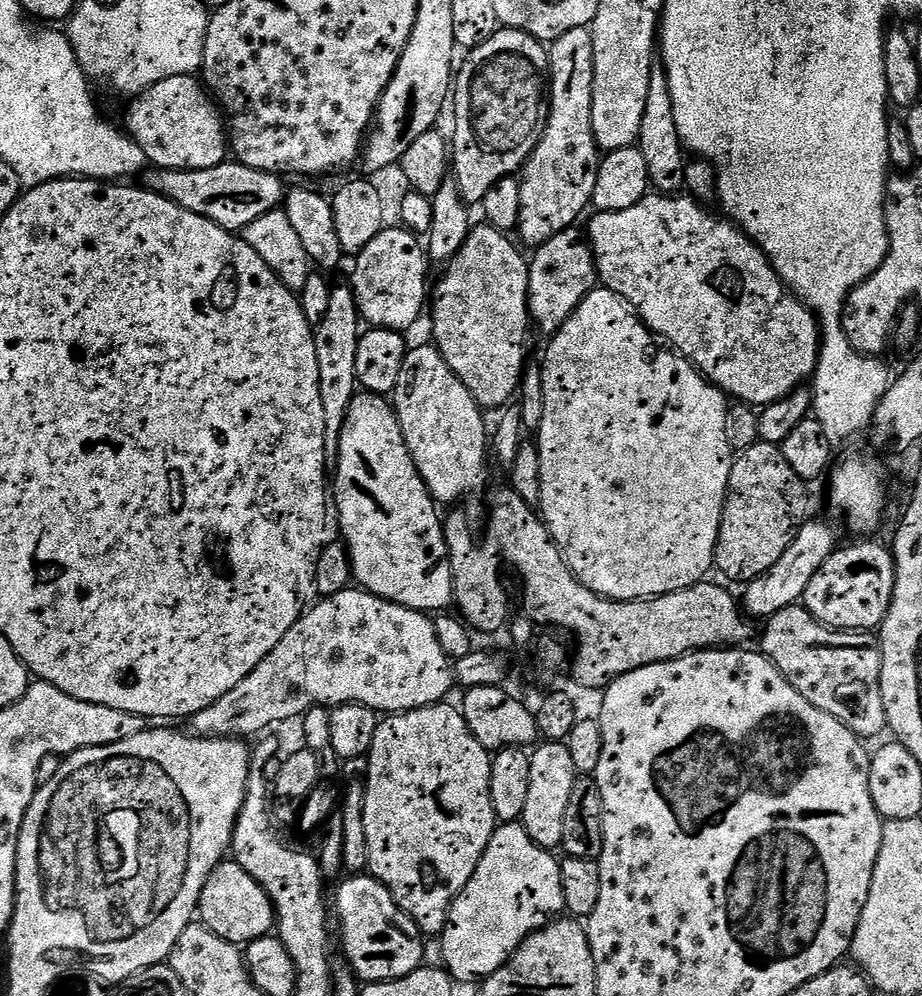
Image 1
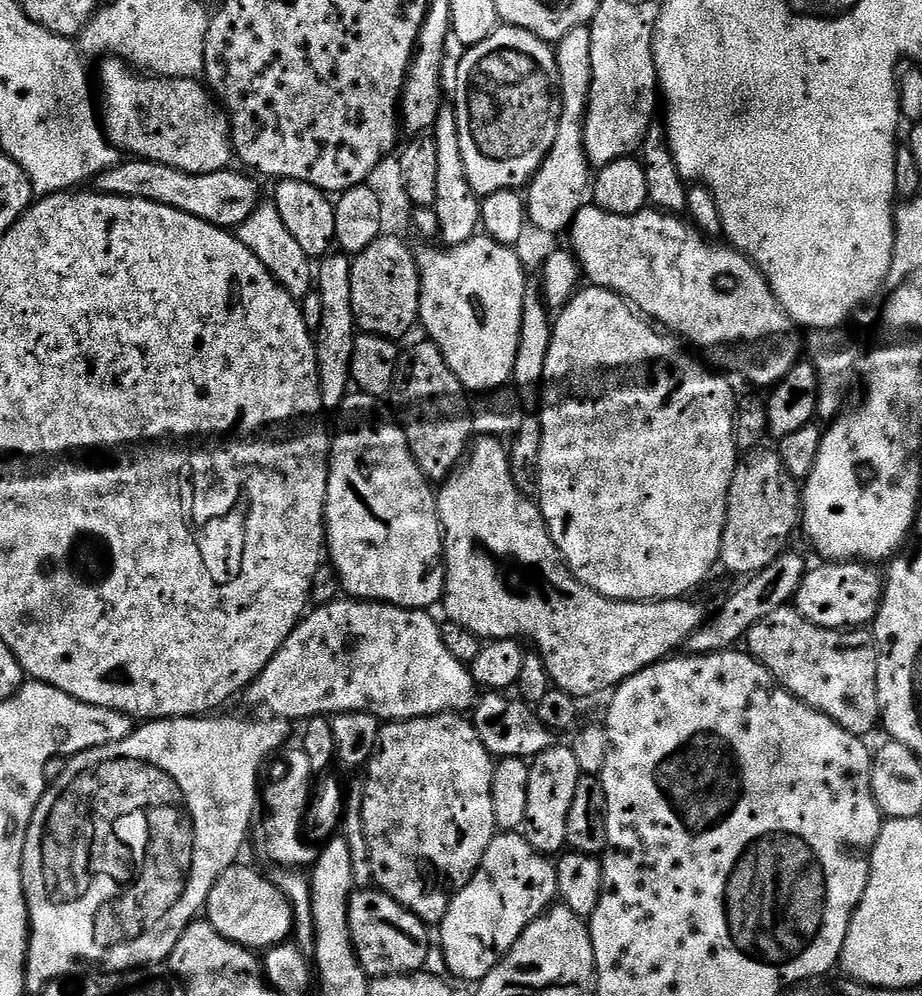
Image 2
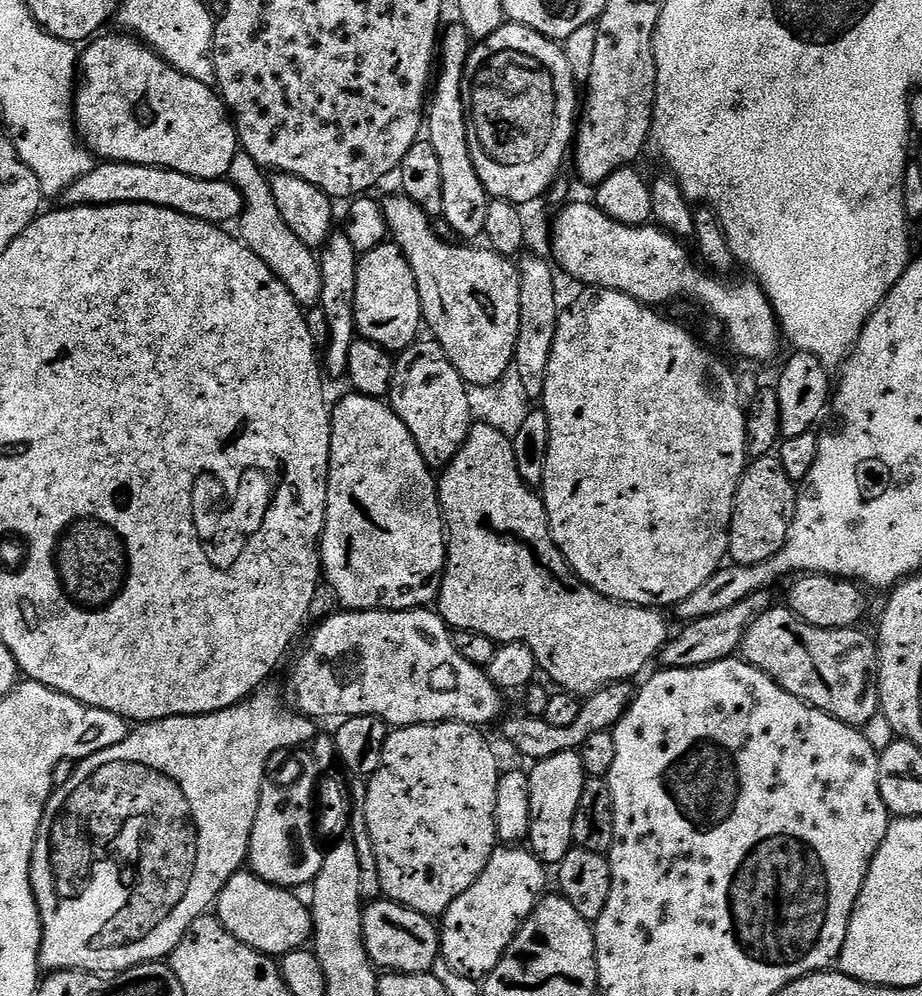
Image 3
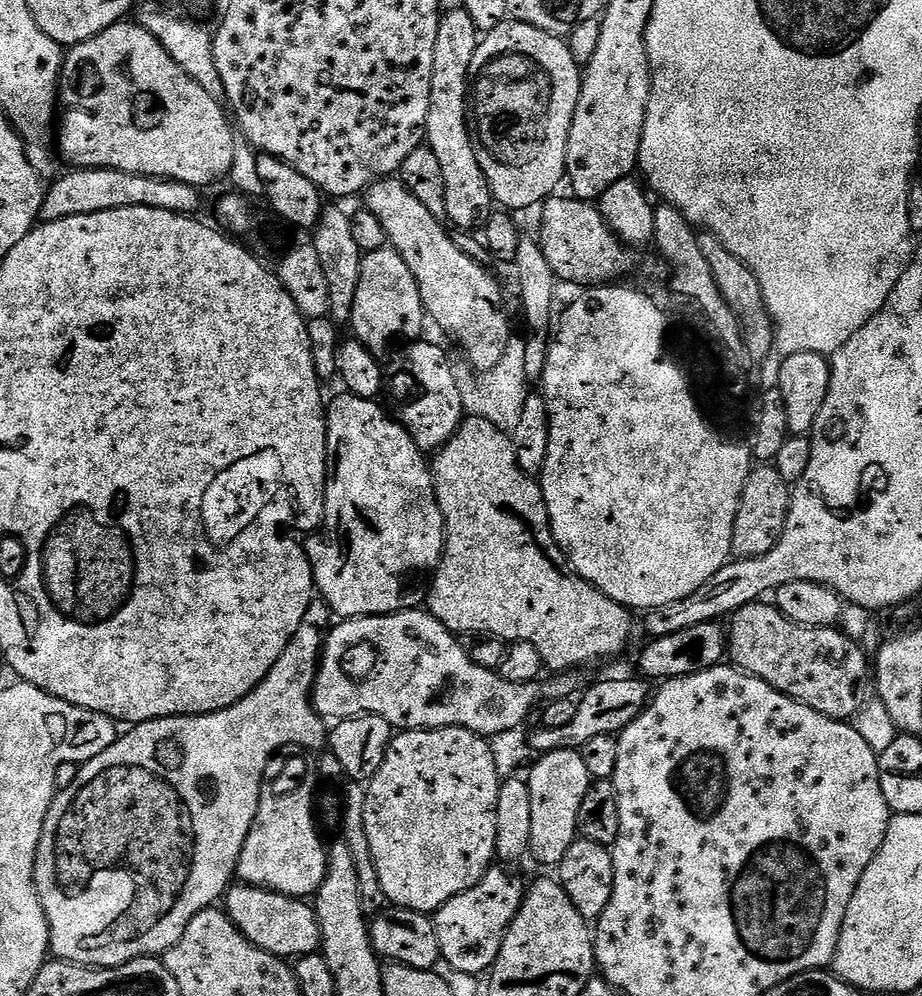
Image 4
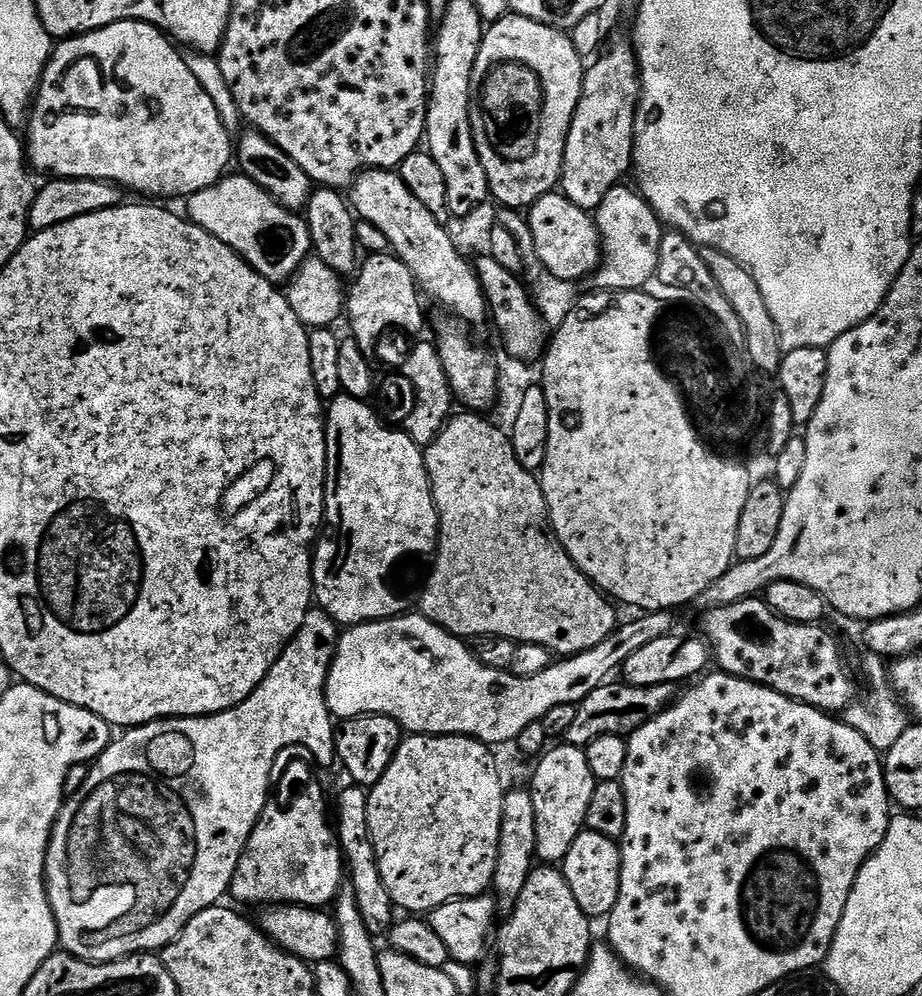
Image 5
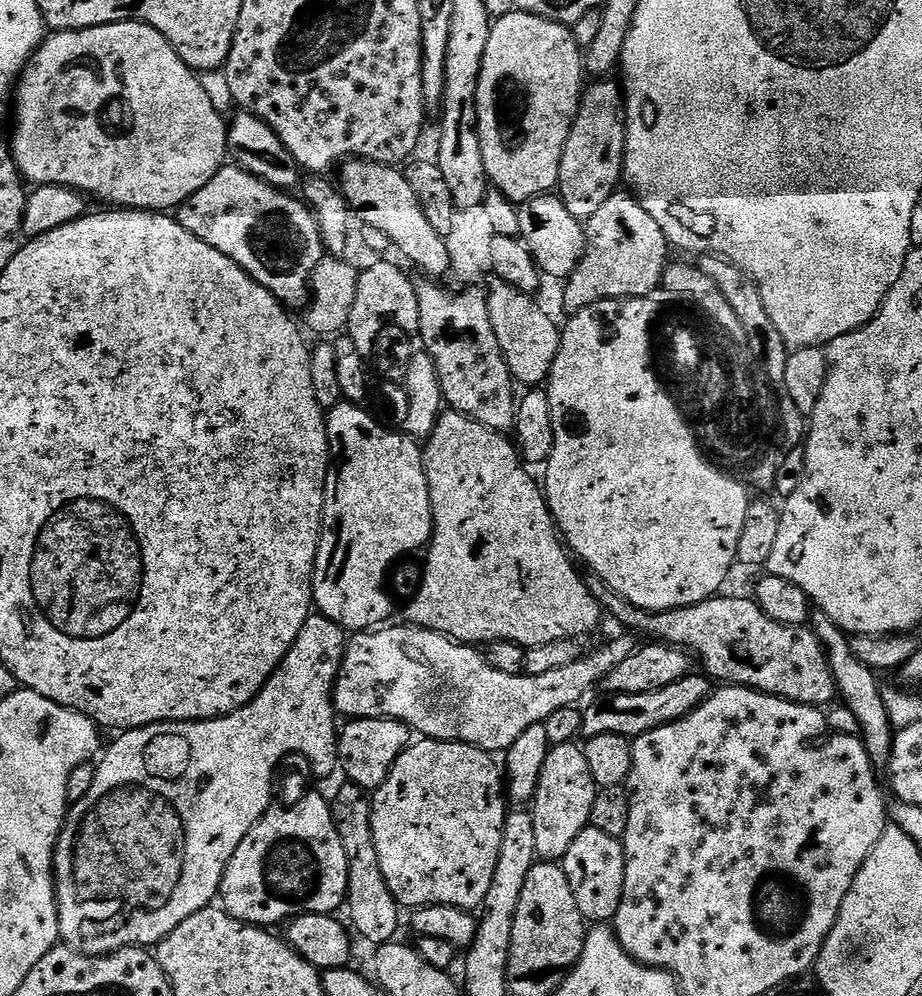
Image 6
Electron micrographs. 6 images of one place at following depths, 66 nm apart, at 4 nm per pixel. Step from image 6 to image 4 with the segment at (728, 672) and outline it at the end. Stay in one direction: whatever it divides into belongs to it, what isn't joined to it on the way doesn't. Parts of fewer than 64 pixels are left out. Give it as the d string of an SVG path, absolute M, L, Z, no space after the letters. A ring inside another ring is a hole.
M757 602L742 606L731 613L726 631L728 634L727 655L732 656L731 663L742 672L748 672L758 679L764 680L774 690L786 694L802 706L810 706L810 710L818 710L831 720L851 721L864 706L870 692L870 660L855 639L852 640L839 627L815 628L802 626L798 622L790 622L771 603Z

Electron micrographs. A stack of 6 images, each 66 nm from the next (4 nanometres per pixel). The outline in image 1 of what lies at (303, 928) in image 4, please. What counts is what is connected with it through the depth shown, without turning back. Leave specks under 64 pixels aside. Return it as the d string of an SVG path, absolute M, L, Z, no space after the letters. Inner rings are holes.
M226 858L206 878L206 886L200 895L199 919L218 938L237 946L247 946L250 941L269 935L276 926L276 907L246 870L235 859Z

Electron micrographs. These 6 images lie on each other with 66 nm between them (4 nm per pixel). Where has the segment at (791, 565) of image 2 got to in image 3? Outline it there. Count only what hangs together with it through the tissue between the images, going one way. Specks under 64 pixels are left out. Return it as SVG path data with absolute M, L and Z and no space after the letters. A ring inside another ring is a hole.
M767 591L754 592L748 598L730 606L730 610L722 610L718 614L710 614L707 618L698 618L697 620L689 620L683 625L684 628L680 633L673 635L668 643L664 645L658 657L659 663L666 668L697 668L698 666L706 666L713 664L719 660L733 659L739 653L740 643L746 634L746 630L750 627L758 617L773 607L774 600L768 597Z

